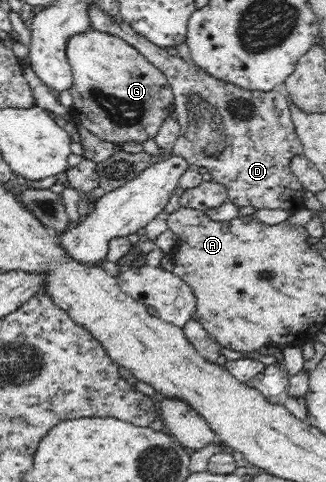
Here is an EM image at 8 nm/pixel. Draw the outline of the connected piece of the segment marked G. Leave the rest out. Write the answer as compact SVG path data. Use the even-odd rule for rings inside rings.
M92 27L68 38L66 55L73 71L73 82L67 89L73 97L70 110L77 121L102 140L118 145L131 141L142 145L150 137L155 137L169 115L167 109L174 108L175 97L167 77L153 63L120 37Z

